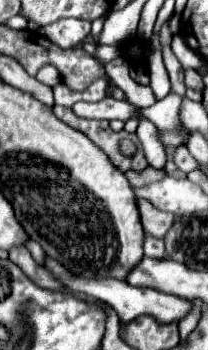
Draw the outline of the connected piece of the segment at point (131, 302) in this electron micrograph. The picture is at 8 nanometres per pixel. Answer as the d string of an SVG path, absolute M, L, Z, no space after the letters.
M50 257L46 259L46 269L52 271L54 277L58 277L70 291L82 291L86 295L92 295L100 301L106 301L108 305L112 305L120 317L122 323L132 321L134 317L140 315L150 315L154 317L158 323L168 325L168 323L178 323L182 321L190 311L192 311L192 303L184 301L180 297L172 297L172 295L164 295L164 293L156 293L154 289L140 289L134 285L128 285L126 281L116 281L116 279L84 279L84 277L72 277L72 273L68 273L58 261L52 261Z

